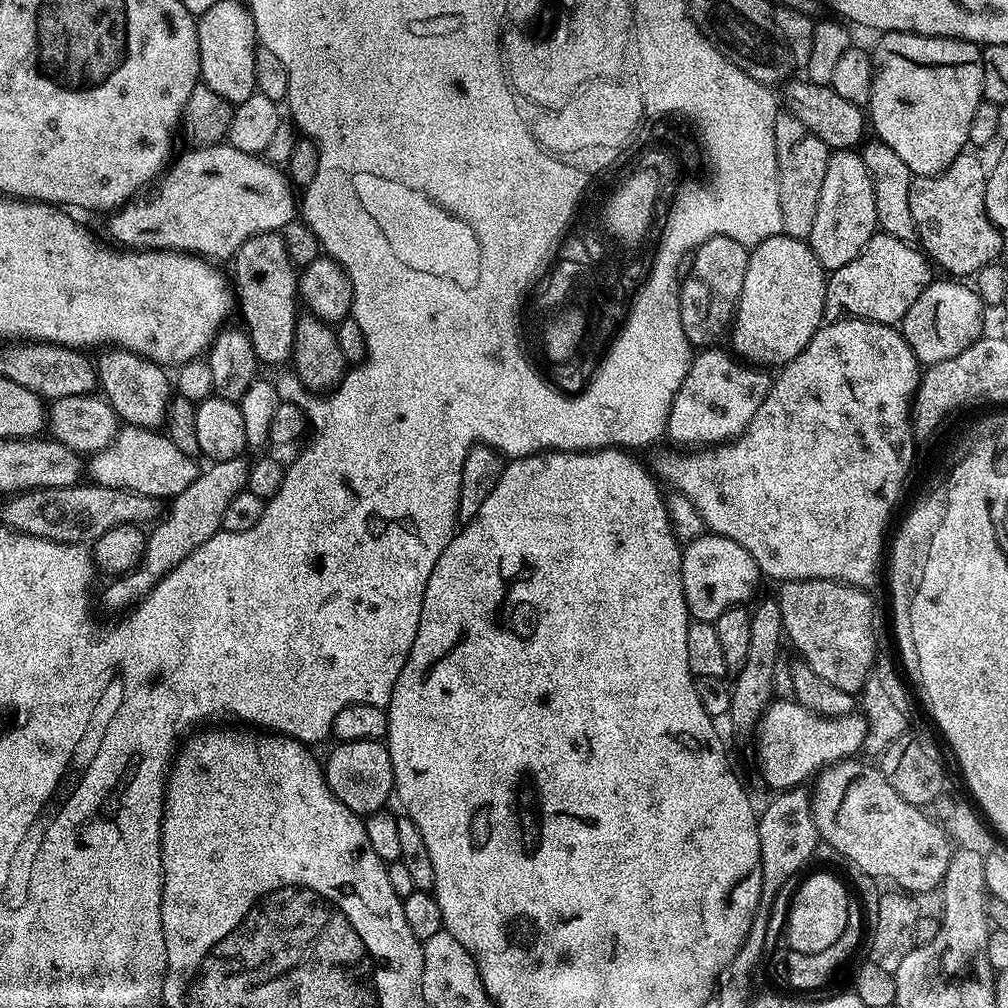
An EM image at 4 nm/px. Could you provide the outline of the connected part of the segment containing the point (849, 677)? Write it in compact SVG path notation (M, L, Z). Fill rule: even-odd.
M786 580L779 585L780 617L784 623L784 636L796 647L801 661L818 674L818 678L826 678L830 686L838 686L838 690L859 693L864 687L867 675L878 655L876 649L876 612L872 609L869 593L863 588L855 588L853 584L844 584L840 580Z

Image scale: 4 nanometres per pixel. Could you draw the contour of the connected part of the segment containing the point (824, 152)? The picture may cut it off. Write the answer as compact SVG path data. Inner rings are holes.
M787 114L777 115L774 138L778 158L778 203L782 206L783 235L807 241L814 230L814 217L818 214L818 198L822 194L822 178L826 178L826 162L830 150L817 136L806 134L798 118Z

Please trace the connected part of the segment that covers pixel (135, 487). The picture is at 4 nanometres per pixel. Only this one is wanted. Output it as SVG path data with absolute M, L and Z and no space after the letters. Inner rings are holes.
M121 427L106 447L91 453L89 460L92 461L89 464L87 461L86 472L92 475L89 476L91 483L153 498L173 498L182 494L194 482L198 473L195 459L182 454L163 431L151 428Z

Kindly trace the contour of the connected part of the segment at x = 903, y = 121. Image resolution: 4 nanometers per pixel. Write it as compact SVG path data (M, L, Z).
M885 32L879 39L876 49L871 49L870 52L872 58L872 89L866 105L866 112L870 117L871 131L873 128L876 131L873 133L879 140L886 142L886 146L890 146L890 150L894 150L894 154L898 154L898 158L902 158L902 162L906 162L906 166L912 172L913 177L937 176L946 166L950 166L950 162L954 162L956 156L965 151L970 134L970 122L974 118L974 110L978 110L981 100L984 99L981 49L968 40L951 40L948 36L919 36L913 32Z

